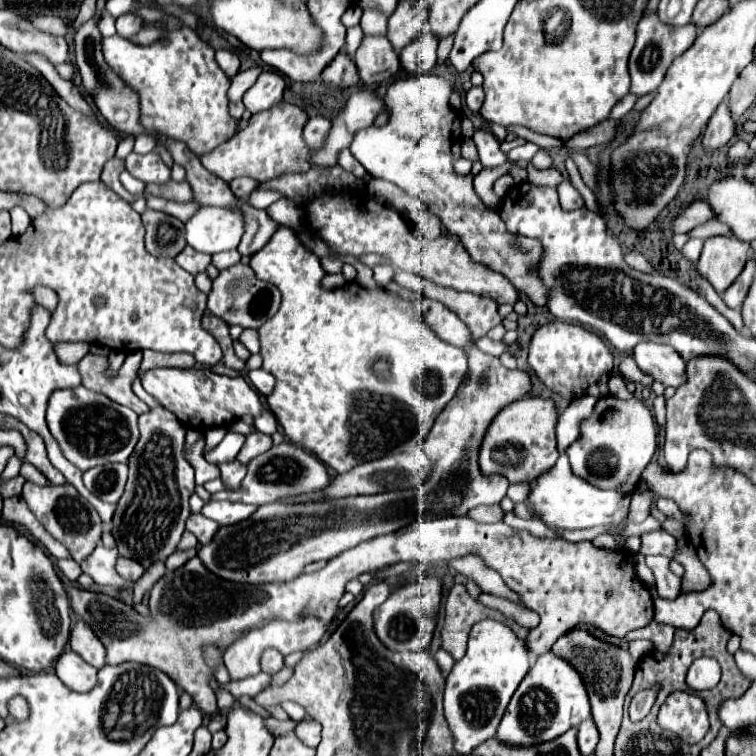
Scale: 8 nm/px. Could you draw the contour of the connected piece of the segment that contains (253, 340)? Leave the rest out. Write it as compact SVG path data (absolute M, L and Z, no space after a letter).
M246 328L246 330L240 334L240 342L242 342L252 354L260 352L260 338L258 338L258 332L256 332L256 330Z

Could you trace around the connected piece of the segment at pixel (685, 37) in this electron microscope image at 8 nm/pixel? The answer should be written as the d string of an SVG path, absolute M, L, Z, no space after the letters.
M644 14L642 20L638 22L636 30L636 44L632 48L630 60L628 60L628 72L630 72L630 92L634 96L644 96L650 92L656 92L660 82L666 76L668 66L672 60L680 54L684 54L696 38L696 26L686 24L686 26L666 26L664 22L658 22L656 14Z

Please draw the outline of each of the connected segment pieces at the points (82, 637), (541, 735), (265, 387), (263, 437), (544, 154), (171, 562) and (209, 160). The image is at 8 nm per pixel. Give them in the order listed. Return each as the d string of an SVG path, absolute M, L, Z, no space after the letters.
M78 620L74 624L72 636L70 636L70 646L72 646L72 650L76 654L80 654L94 668L102 668L104 666L106 650L102 646L102 642L98 640L98 636L94 634L94 630L84 620Z
M552 652L538 656L526 678L520 682L506 714L498 726L496 738L514 748L538 746L562 736L570 728L578 728L582 720L590 718L590 702L586 698L584 682L572 666Z
M260 368L260 370L248 370L248 378L250 378L250 382L254 384L254 388L256 388L260 394L268 396L268 392L272 392L274 376L270 376L268 372L264 372L262 368Z
M254 432L250 436L246 436L246 442L238 454L238 462L248 466L248 462L260 454L264 454L266 450L272 448L272 438L268 434L262 434L262 432Z
M540 148L540 150L538 150L538 154L532 158L532 164L534 164L536 168L540 168L540 170L544 170L544 168L550 168L550 166L552 166L552 158L550 158L548 150Z
M186 550L186 552L174 552L168 560L166 560L166 568L168 570L176 570L180 568L182 564L186 564L190 558L196 556L196 550Z
M278 102L270 110L254 114L244 130L240 130L232 140L220 144L216 150L202 154L200 162L206 170L230 182L240 176L250 176L258 182L268 182L286 172L306 172L308 164L308 146L302 142L302 126L306 124L308 114L288 102Z

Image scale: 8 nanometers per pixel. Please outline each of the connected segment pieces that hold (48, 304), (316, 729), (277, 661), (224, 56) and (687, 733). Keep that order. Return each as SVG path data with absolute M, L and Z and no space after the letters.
M36 286L36 288L32 290L32 296L36 298L38 304L42 304L42 306L48 308L50 312L54 312L54 308L56 308L56 304L58 304L56 292L52 292L50 288L44 288L44 286Z
M300 720L294 728L294 734L298 736L298 740L306 742L306 746L316 748L320 744L320 730L322 726L316 720Z
M266 648L262 654L262 672L276 674L282 666L284 666L284 656L274 648Z
M219 49L216 52L215 59L218 62L218 66L226 72L228 78L236 76L239 72L240 60L235 52L227 49Z
M672 692L660 706L658 724L664 730L674 730L682 740L694 744L704 738L710 728L708 710L702 698L690 692Z

